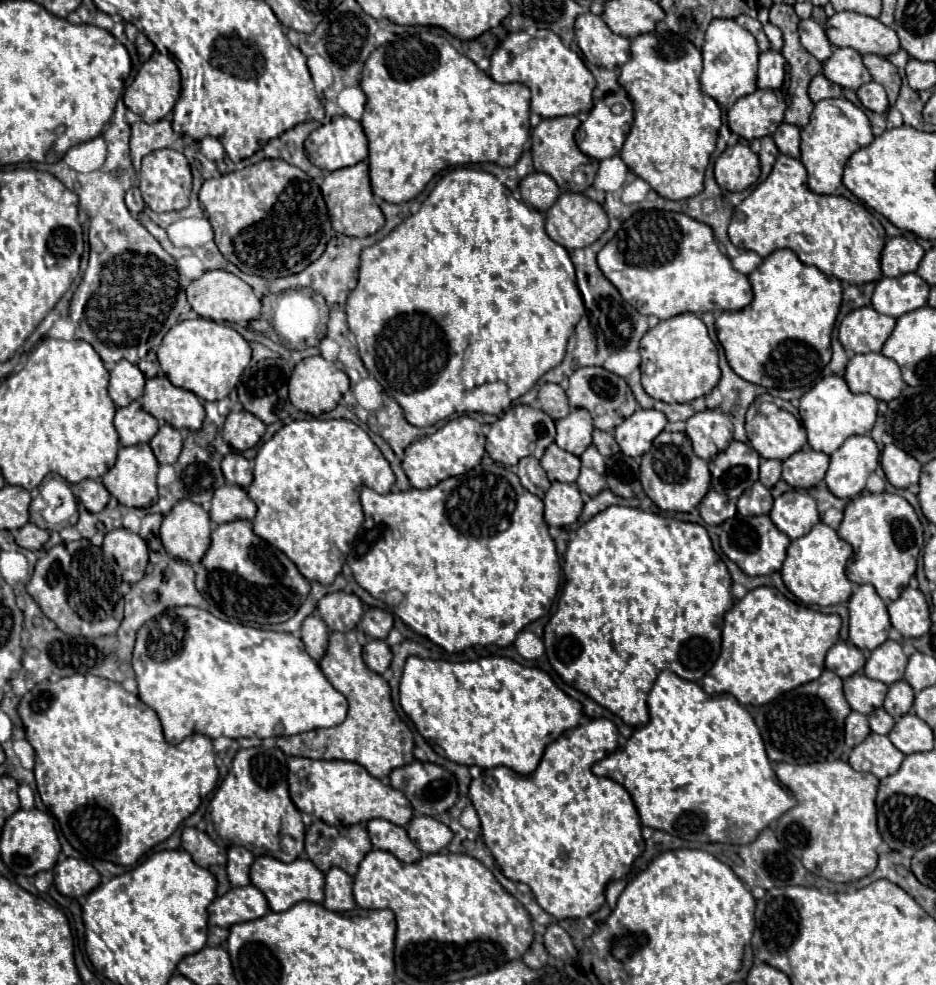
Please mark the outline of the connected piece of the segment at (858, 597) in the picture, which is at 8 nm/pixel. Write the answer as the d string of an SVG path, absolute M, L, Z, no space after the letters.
M858 586L848 602L850 610L850 642L860 650L874 650L888 640L892 628L888 610L874 586Z

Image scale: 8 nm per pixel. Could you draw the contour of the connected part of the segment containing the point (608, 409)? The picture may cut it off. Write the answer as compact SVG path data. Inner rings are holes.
M590 366L590 368L578 368L572 376L570 376L570 386L566 390L570 406L574 408L584 408L592 414L594 426L598 430L614 430L614 426L618 426L618 422L622 422L624 418L628 418L630 414L636 412L638 402L630 390L630 386L624 382L624 378L616 376L614 372L608 372L606 368L600 366Z

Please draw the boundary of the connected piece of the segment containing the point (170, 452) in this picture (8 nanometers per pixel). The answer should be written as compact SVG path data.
M162 424L156 436L150 440L150 446L160 464L174 464L182 452L182 436L174 426Z

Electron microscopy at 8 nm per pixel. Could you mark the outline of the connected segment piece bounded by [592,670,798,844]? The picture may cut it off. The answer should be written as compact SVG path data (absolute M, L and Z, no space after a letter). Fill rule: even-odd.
M662 670L648 694L648 710L650 722L638 728L624 748L618 748L592 768L596 776L612 778L630 792L644 826L664 830L690 842L730 842L726 830L736 824L742 826L748 844L786 810L798 804L792 792L782 788L750 712L742 708L732 694L710 696L696 682Z

